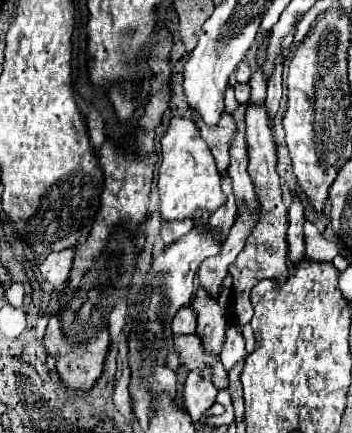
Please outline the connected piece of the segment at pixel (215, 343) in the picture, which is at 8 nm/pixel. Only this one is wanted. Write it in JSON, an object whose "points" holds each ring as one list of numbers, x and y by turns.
{"points":[[197,287,195,299,191,303,191,309,197,313,197,331,195,335,201,337,203,349,209,355,219,355,223,343,225,343,225,311,219,307,217,301,211,297,205,297,205,289]]}

